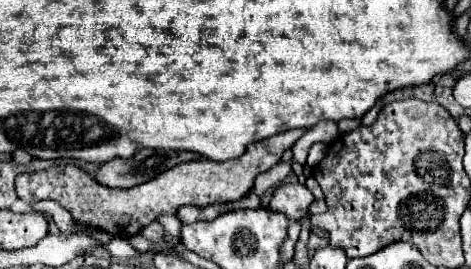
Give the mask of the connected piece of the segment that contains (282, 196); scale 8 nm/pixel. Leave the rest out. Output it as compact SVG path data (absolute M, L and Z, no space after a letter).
M282 184L274 190L270 200L270 210L282 212L288 216L288 220L296 222L302 216L308 214L310 204L314 202L314 196L308 192L304 184Z

